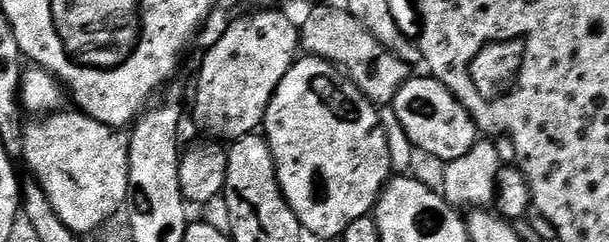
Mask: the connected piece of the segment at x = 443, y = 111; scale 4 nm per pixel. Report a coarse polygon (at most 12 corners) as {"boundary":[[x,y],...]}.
{"boundary":[[412,76],[391,106],[421,155],[466,156],[476,122],[438,79]]}

